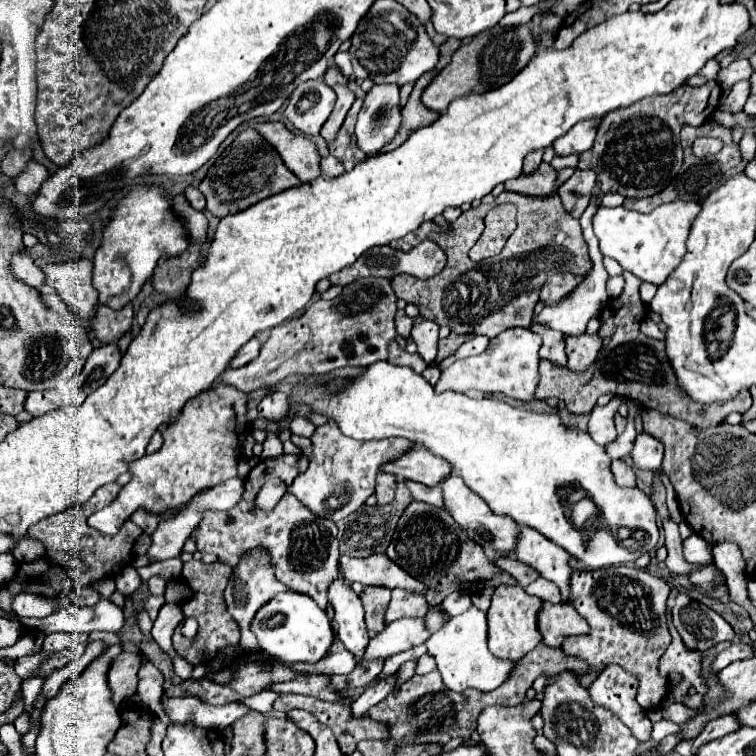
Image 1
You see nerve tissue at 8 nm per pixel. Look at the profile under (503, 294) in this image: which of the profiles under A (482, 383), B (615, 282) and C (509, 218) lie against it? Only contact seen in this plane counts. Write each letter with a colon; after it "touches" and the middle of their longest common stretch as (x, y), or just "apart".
A: touches (508, 327)
B: apart
C: touches (505, 240)

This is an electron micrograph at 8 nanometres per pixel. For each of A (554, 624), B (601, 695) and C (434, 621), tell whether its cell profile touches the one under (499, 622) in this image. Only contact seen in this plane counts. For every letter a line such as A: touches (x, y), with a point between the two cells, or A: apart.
A: touches (536, 622)
B: apart
C: apart

